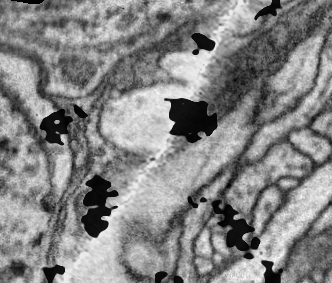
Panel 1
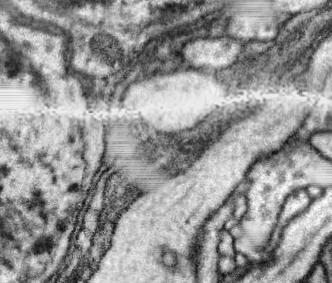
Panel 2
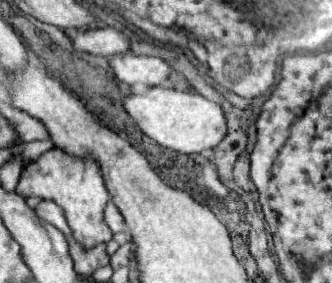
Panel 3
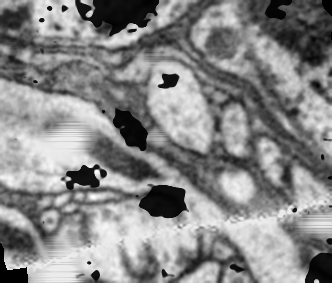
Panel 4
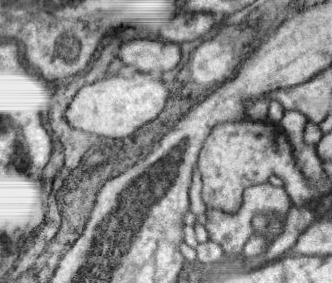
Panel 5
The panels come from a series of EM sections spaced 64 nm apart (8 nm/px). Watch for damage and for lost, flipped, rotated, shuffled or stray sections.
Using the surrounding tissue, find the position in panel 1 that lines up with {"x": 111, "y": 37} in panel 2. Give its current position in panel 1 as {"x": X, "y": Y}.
{"x": 81, "y": 57}

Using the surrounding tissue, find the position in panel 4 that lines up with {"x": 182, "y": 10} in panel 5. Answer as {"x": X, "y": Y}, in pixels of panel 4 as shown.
{"x": 283, "y": 147}

